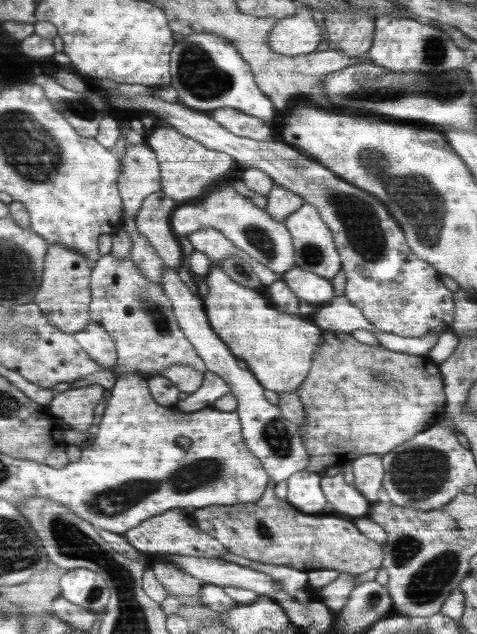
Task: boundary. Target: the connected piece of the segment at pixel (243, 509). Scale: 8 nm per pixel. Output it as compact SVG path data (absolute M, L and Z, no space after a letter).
M269 478L267 490L254 503L195 508L192 516L200 529L217 539L230 554L255 562L286 565L305 572L328 568L356 575L381 567L384 559L382 546L360 533L349 517L332 511L320 514L301 512L288 501L279 500L274 487L274 480Z

